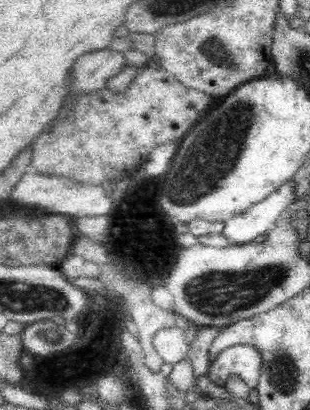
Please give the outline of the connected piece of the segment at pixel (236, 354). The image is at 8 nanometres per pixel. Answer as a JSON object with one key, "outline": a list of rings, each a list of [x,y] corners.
{"outline":[[[240,343],[229,347],[221,358],[213,363],[207,377],[217,386],[224,386],[229,373],[237,373],[249,389],[258,388],[263,366],[262,353],[253,344]]]}

